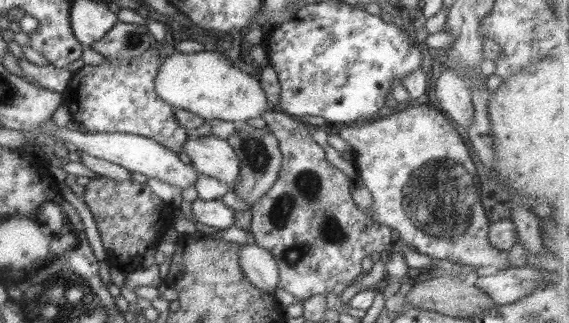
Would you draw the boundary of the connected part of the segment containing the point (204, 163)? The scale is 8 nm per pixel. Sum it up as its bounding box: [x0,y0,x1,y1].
[182,133,239,192]

